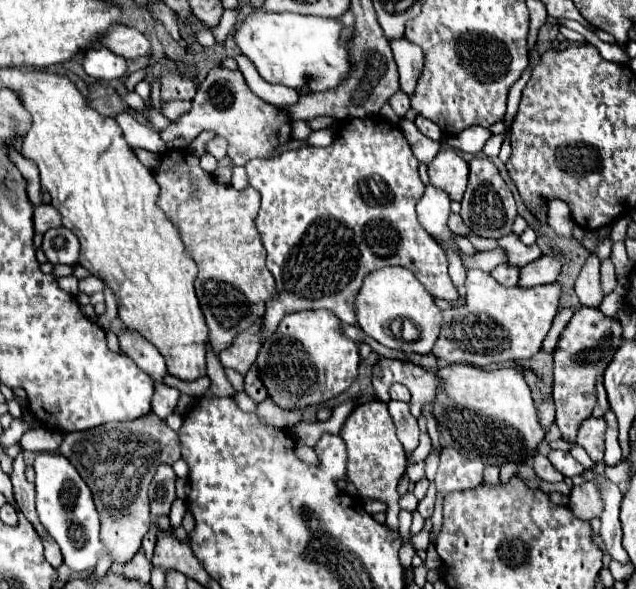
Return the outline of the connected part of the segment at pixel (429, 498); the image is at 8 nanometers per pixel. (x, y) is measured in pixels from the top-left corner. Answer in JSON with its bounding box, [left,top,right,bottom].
[417,482,435,518]

